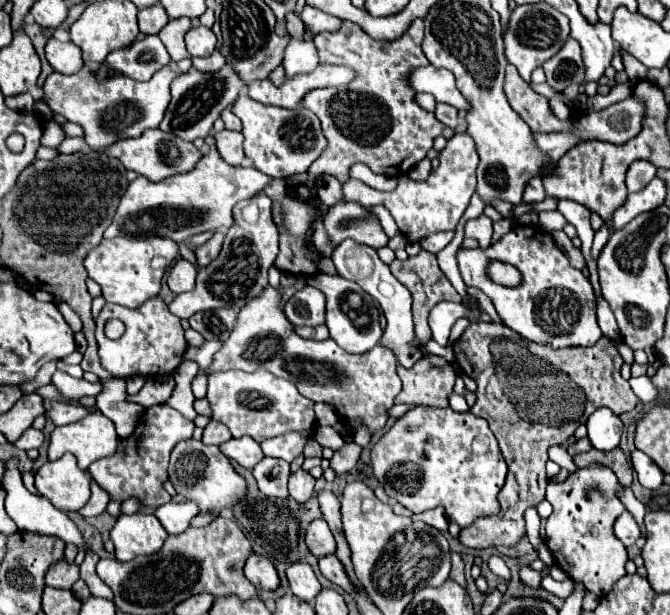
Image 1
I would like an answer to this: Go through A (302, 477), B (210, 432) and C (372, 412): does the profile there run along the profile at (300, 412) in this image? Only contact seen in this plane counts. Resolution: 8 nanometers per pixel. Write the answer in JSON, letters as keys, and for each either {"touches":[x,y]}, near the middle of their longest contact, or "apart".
{"A":"apart","B":{"touches":[223,424]},"C":{"touches":[269,372]}}

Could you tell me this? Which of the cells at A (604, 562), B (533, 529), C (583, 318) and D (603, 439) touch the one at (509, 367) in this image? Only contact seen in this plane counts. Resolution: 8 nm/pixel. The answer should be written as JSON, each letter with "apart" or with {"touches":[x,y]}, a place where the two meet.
{"A":{"touches":[545,489]},"B":{"touches":[524,518]},"C":{"touches":[546,344]},"D":{"touches":[602,406]}}

